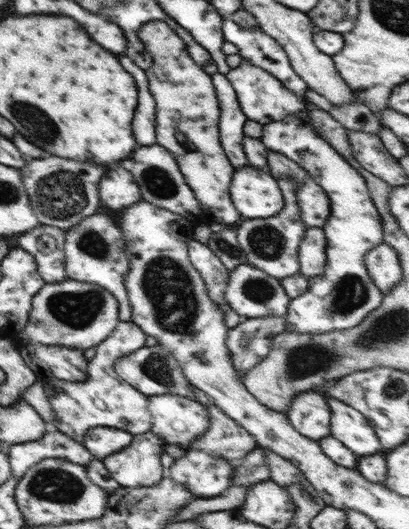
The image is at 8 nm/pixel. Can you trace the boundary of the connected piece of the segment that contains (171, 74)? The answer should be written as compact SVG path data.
M148 22L148 26L140 28L140 40L144 42L146 50L152 54L154 62L146 70L148 82L150 82L150 92L156 100L156 136L158 143L168 149L176 159L177 165L184 175L187 185L194 191L198 199L204 221L213 221L224 224L234 224L240 220L238 210L234 208L230 196L228 196L228 186L230 186L230 174L234 174L234 168L226 156L225 150L220 142L219 118L220 103L216 94L215 86L211 74L202 70L200 65L192 60L187 51L187 46L180 40L180 36L168 28L164 22Z

